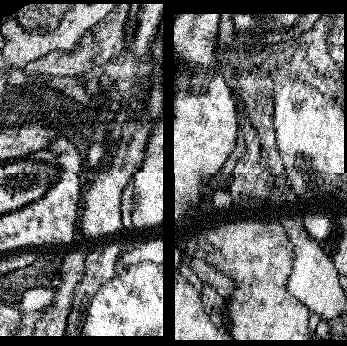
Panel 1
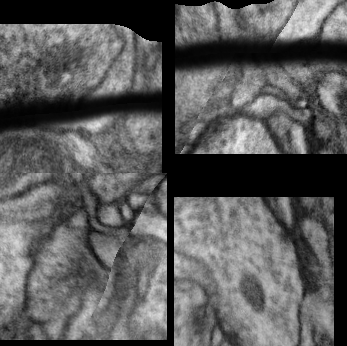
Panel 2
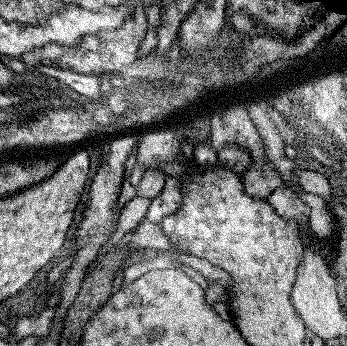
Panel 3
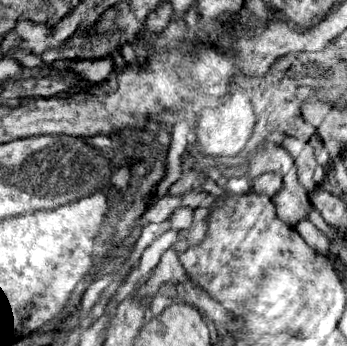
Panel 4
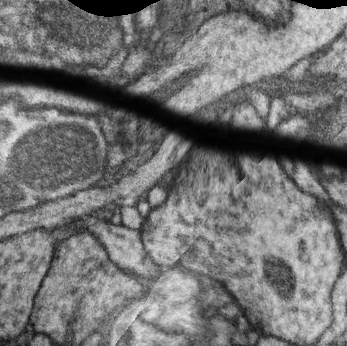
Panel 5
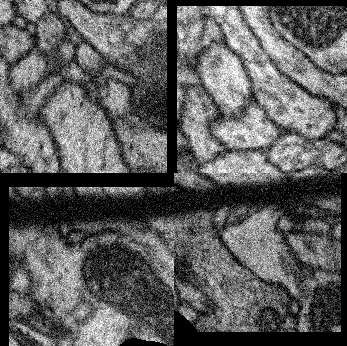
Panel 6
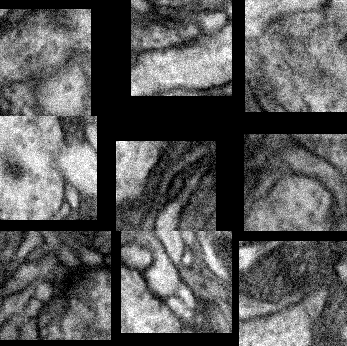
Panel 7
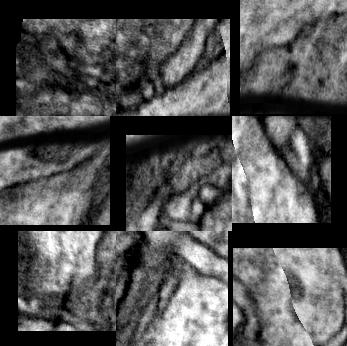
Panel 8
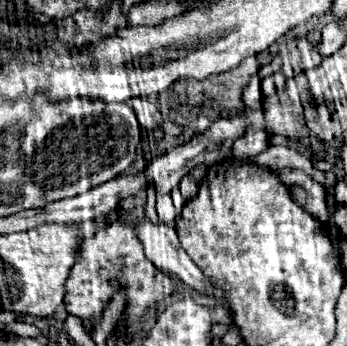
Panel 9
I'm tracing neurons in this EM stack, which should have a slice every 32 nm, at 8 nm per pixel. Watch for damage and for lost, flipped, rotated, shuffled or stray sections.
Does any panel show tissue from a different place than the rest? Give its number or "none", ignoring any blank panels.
6

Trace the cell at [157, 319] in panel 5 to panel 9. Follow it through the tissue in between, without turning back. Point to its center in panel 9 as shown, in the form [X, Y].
[180, 339]

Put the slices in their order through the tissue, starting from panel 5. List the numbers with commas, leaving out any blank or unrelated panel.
5, 9, 2, 8, 7, 4, 3, 1

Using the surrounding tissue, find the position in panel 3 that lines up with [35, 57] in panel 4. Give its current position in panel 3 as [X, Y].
[13, 58]

